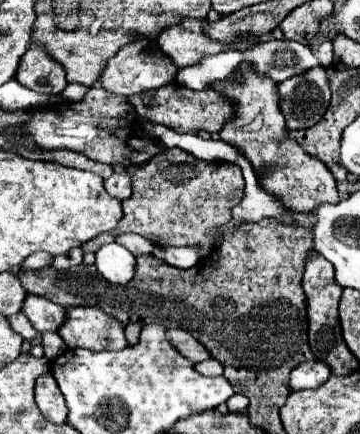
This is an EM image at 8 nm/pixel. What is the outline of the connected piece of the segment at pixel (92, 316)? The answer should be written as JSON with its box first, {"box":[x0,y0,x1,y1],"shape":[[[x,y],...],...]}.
{"box":[57,307,127,351],"shape":[[[67,307],[65,321],[57,333],[69,349],[121,351],[127,347],[123,323],[97,307]]]}

